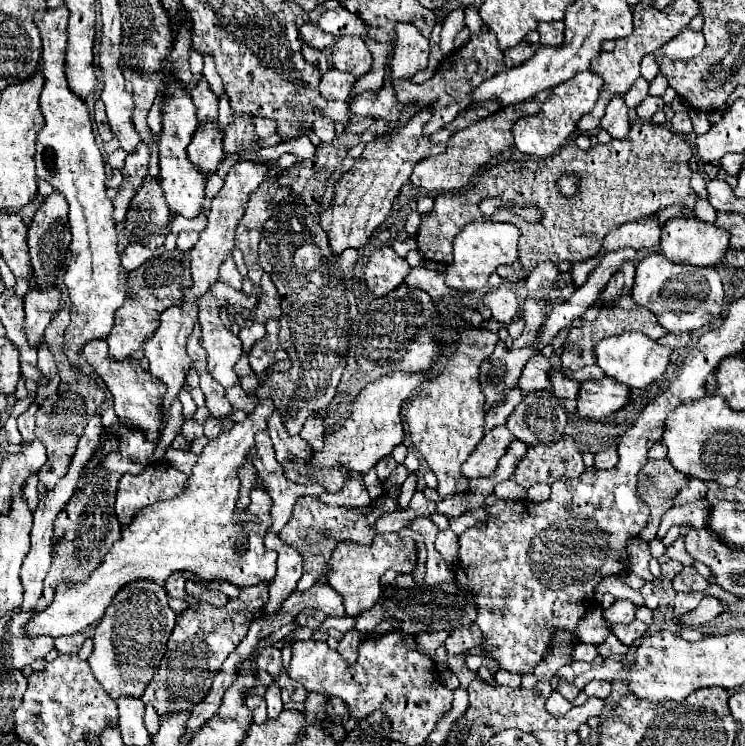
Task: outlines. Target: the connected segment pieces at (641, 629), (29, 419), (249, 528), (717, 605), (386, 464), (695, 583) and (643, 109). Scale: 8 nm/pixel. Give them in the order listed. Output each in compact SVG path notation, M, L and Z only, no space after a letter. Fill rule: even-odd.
M634 620L630 624L614 624L614 628L612 628L612 634L626 646L630 646L636 638L644 636L646 632L648 632L648 626L638 620Z
M32 402L30 408L22 416L18 416L18 430L22 434L22 440L26 440L26 442L34 440L34 420L36 420L34 416L36 416L36 410L38 410L38 404Z
M262 400L254 414L244 422L236 424L230 432L212 438L194 464L184 490L172 500L156 502L134 512L132 522L122 526L120 540L114 542L90 578L84 582L62 582L54 602L26 622L26 638L58 638L82 632L90 624L98 624L116 592L134 580L154 580L164 586L170 574L190 572L202 582L224 578L238 588L270 582L276 572L276 552L264 548L264 534L270 526L270 496L264 494L262 488L256 488L250 496L252 502L248 510L260 518L260 524L234 524L232 514L240 492L238 470L246 460L248 450L254 446L254 434L266 430L266 418L270 418L272 412L274 404Z
M712 598L706 602L700 602L694 610L690 610L688 614L684 614L680 618L682 626L690 626L690 624L704 624L714 620L716 616L720 616L722 612L726 612L726 606L722 602L718 602L718 598ZM714 600L714 602L712 602Z
M390 454L390 456L386 456L386 458L382 458L382 460L376 464L376 472L378 472L380 482L384 482L396 466L398 466L398 464L396 464L396 460L392 458L392 454Z
M684 568L674 580L672 586L676 592L696 592L706 588L706 578L702 578L694 568Z
M646 96L646 100L636 108L636 112L638 112L638 116L644 120L644 122L648 122L658 110L662 110L664 108L664 102L662 102L662 98L658 98L658 96Z

